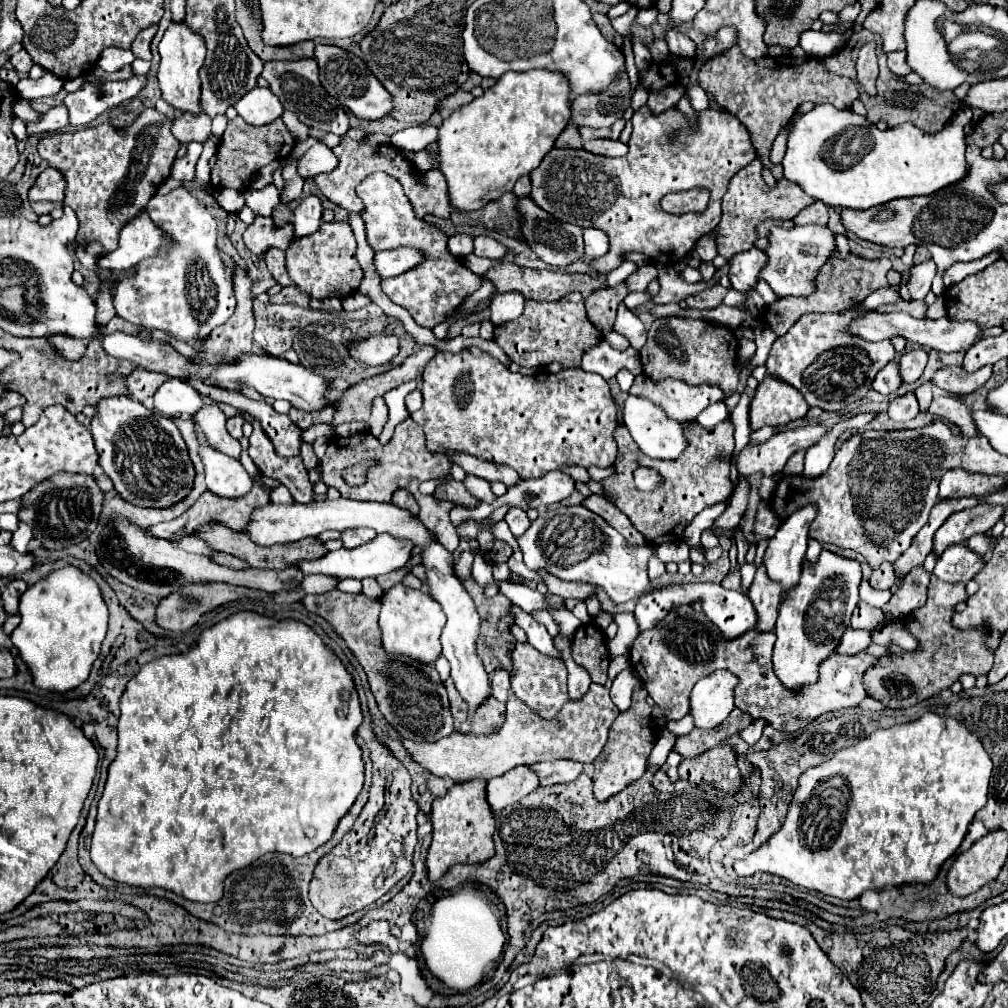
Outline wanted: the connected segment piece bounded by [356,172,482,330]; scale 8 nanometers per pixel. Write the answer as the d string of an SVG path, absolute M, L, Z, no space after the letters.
M376 172L370 174L364 182L360 182L356 192L364 202L362 220L366 224L366 236L372 250L412 246L422 252L424 262L420 262L418 266L406 270L396 278L382 280L382 290L394 304L406 308L420 326L432 330L436 324L444 322L454 308L458 308L464 296L480 288L482 278L472 270L468 270L460 256L454 256L448 250L448 234L442 232L442 228L428 224L416 216L414 206L404 194L404 188L398 178L386 172Z

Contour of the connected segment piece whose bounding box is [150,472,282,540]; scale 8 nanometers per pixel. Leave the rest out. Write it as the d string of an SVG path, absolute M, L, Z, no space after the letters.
M260 472L258 478L254 480L252 490L250 490L246 496L240 496L240 498L220 498L220 496L216 496L216 494L212 494L212 492L204 492L204 494L194 502L194 506L190 506L180 518L176 518L176 520L172 520L172 522L156 524L156 526L150 528L150 532L152 532L154 536L166 538L166 540L176 540L178 534L182 534L182 536L184 536L184 534L190 534L192 530L196 530L196 528L200 528L200 526L204 526L204 524L208 524L208 522L222 522L222 524L226 524L226 526L230 526L230 528L246 528L248 522L250 522L250 518L252 518L252 512L254 512L256 508L264 506L264 504L270 504L270 490L278 488L278 486L282 486L278 480L268 478L268 476L264 476L264 474Z

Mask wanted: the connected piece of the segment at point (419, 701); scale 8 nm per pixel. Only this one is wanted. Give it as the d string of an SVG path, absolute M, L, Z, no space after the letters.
M330 590L326 594L306 596L302 602L310 612L322 614L346 640L348 648L368 674L370 690L376 696L380 712L402 738L426 742L450 736L454 732L450 700L436 668L432 664L414 664L404 656L398 658L384 650L382 632L378 626L380 600L368 600L364 594L346 594L340 590Z

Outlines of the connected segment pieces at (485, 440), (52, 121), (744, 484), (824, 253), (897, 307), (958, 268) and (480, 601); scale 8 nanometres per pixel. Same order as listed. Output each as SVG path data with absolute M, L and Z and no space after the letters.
M466 348L460 354L452 354L452 352L436 352L436 356L428 362L426 370L424 370L424 384L422 384L422 394L424 394L424 406L422 410L414 412L412 418L422 426L424 434L426 434L426 444L430 448L430 452L446 452L446 450L464 450L470 452L472 456L478 456L482 460L492 460L498 464L508 464L512 466L522 478L538 478L544 476L550 470L560 470L564 464L578 464L578 466L612 466L616 460L616 442L614 442L614 428L618 426L618 410L616 410L616 402L610 394L610 388L606 384L606 380L598 374L590 374L584 372L582 368L566 368L560 370L556 374L552 372L538 372L534 376L522 376L522 374L514 374L510 372L504 364L500 364L496 358L492 358L490 354L478 350L478 348Z
M64 104L50 108L44 118L36 124L28 124L28 134L38 134L38 132L56 132L66 128L68 122L68 110L64 108Z
M738 476L738 486L732 494L732 500L728 504L728 508L724 510L724 514L720 518L716 518L714 526L718 528L726 528L726 530L734 530L738 526L738 522L742 520L746 506L748 506L748 494L750 494L750 484L746 480L746 476Z
M794 226L792 230L772 228L770 246L766 254L770 256L768 266L760 272L760 278L770 284L776 296L808 296L814 290L814 276L818 268L834 252L834 234L826 226Z
M900 300L898 304L887 304L879 306L876 311L878 312L892 312L892 311L900 311L900 312L908 312L910 316L914 316L914 318L924 318L924 312L926 312L926 304L920 300L920 302L916 302L916 300L910 300L910 302L906 302L906 300Z
M992 252L992 254L986 254L984 258L978 258L978 260L972 260L972 262L956 262L956 264L952 264L944 274L944 286L950 288L950 286L954 286L954 282L962 282L966 276L984 270L996 258L998 258L998 252Z
M470 578L464 582L468 594L474 598L478 614L482 614L480 638L478 638L478 656L484 662L486 672L494 668L510 670L510 648L514 646L514 636L510 634L512 618L508 614L510 600L502 594L486 598L482 588Z

